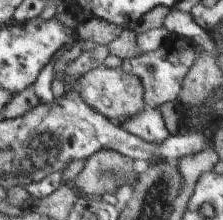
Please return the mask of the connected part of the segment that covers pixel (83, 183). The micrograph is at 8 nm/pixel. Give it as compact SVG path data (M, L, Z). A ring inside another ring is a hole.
M103 150L84 160L84 168L73 179L73 188L79 192L93 196L115 194L123 186L136 185L138 174L133 169L133 159L119 154L117 151Z

